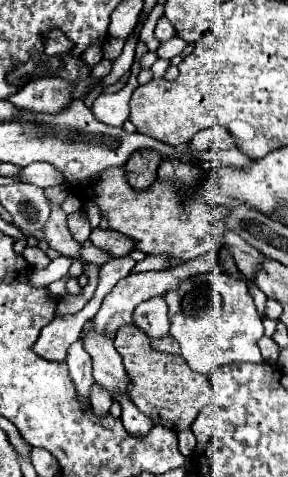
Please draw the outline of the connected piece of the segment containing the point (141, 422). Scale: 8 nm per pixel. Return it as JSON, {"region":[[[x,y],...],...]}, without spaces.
{"region":[[[127,394],[117,395],[115,399],[122,406],[122,417],[120,419],[122,419],[126,431],[132,433],[132,435],[136,435],[136,437],[144,437],[152,429],[154,423],[144,413],[140,413],[136,409],[136,405],[132,403]]]}

